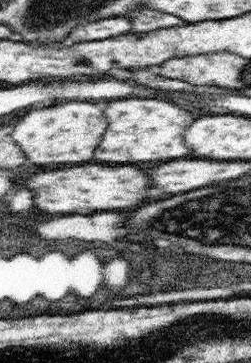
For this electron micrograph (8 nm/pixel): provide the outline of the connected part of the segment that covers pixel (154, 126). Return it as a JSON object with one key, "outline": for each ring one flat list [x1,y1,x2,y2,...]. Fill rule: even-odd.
{"outline":[[114,99,106,103,104,115,108,119,108,129,94,151,96,161,146,163,178,159,188,153,188,147,184,145,184,131,190,127,194,117,174,103,160,99]]}

